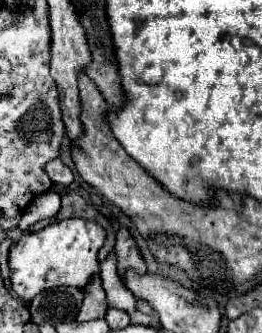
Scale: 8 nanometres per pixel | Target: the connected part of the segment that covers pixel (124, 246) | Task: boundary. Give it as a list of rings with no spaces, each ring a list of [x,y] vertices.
[[[121,227],[121,229],[117,231],[115,253],[117,253],[117,271],[119,271],[119,277],[123,277],[123,271],[125,271],[127,267],[135,269],[139,275],[147,273],[145,259],[141,257],[135,239],[131,237],[131,233],[129,233],[125,227]]]

